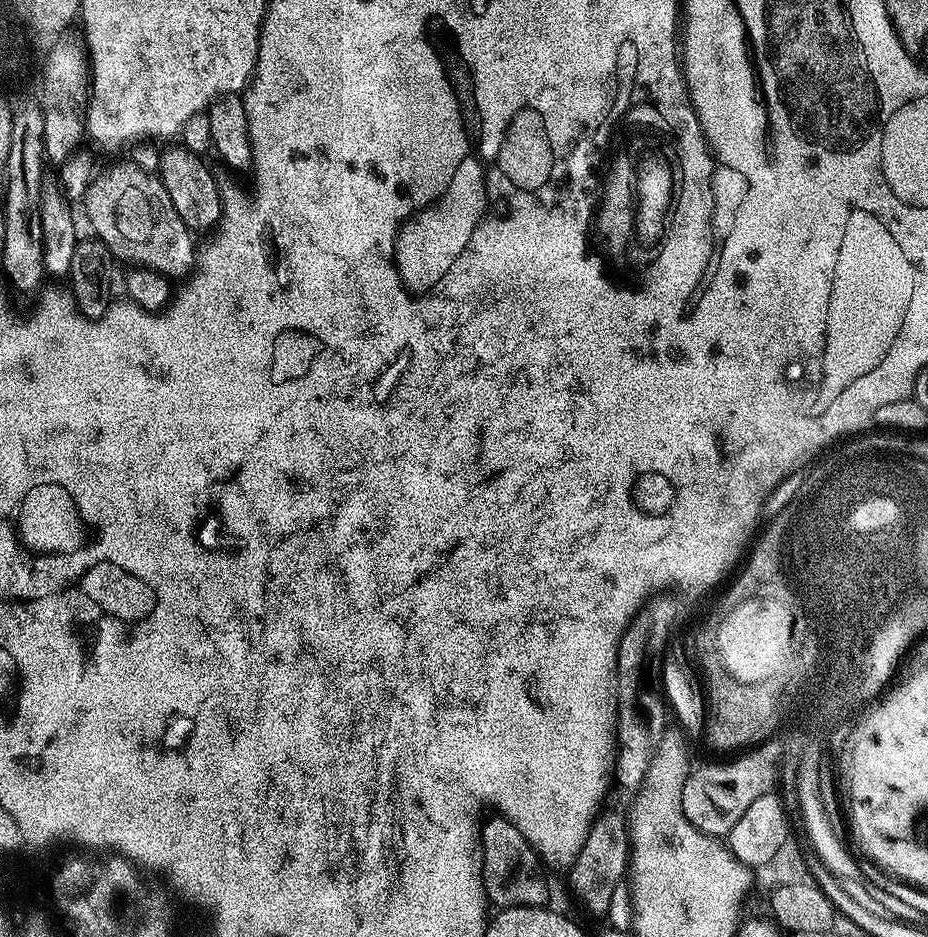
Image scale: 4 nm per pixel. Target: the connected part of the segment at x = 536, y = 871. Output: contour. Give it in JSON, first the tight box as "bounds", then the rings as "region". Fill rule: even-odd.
{"bounds":[480,818,549,909],"region":[[[503,818],[488,819],[480,832],[482,845],[482,863],[480,878],[484,882],[484,893],[497,909],[514,907],[542,908],[549,903],[548,884],[540,873],[541,861],[537,854],[518,834],[518,830]],[[497,904],[497,905],[496,905]]]}

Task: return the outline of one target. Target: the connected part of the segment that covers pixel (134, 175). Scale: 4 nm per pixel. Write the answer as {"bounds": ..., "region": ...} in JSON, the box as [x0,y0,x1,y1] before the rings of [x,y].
{"bounds":[82,164,193,277],"region":[[[112,164],[105,172],[93,175],[82,203],[94,236],[111,248],[117,261],[130,260],[169,277],[185,275],[193,267],[193,235],[178,218],[178,210],[174,210],[174,202],[170,202],[170,194],[155,171],[147,172],[136,164]]]}

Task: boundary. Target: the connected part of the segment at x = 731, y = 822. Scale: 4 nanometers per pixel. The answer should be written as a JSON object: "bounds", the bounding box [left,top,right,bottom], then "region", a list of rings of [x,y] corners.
{"bounds":[682,750,777,837],"region":[[[760,750],[745,751],[736,756],[740,756],[737,760],[728,760],[725,764],[704,764],[689,775],[682,790],[682,810],[693,826],[701,828],[708,836],[727,837],[743,812],[777,787],[777,761],[756,751]]]}

